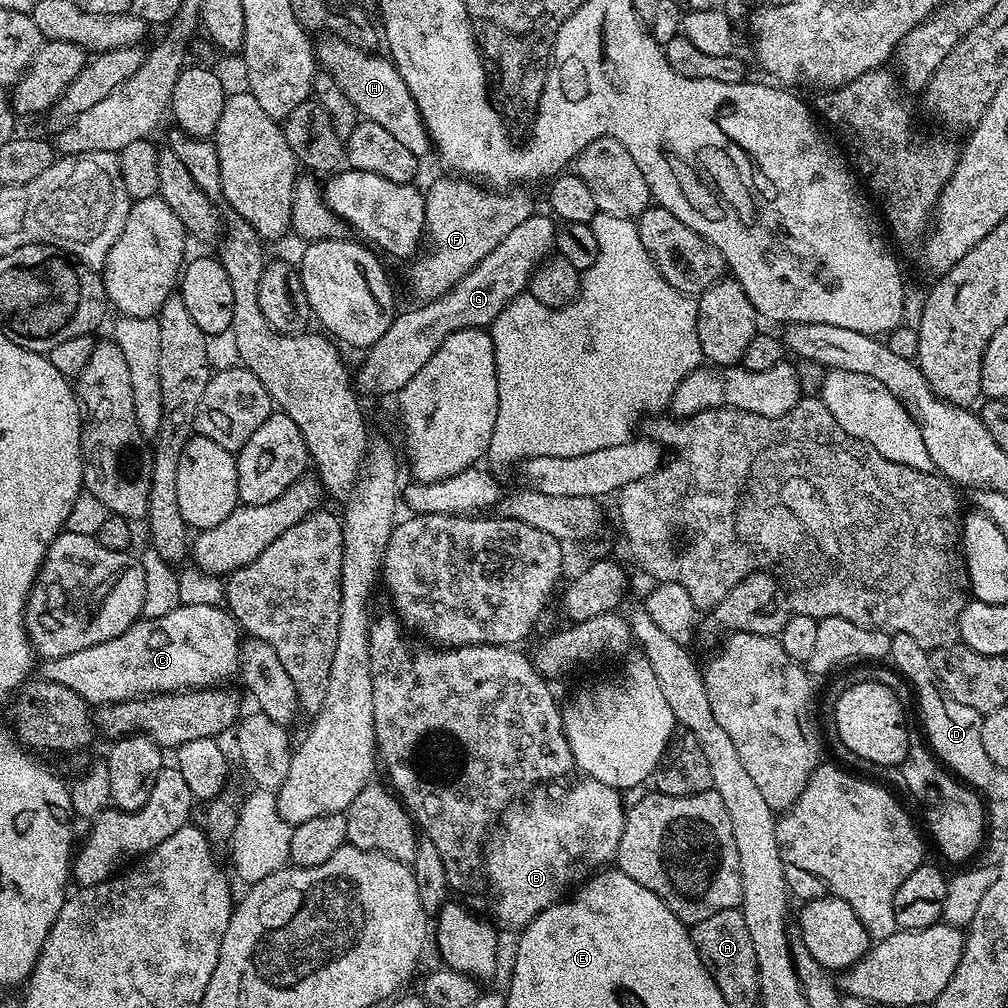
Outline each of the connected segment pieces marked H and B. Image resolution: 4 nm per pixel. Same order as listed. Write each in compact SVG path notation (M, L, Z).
M329 35L327 39L315 45L319 67L328 72L334 82L338 82L342 94L350 98L363 119L378 122L378 126L383 126L399 144L406 146L410 154L424 158L430 152L430 137L420 108L414 102L406 82L402 82L402 74L398 74L391 59L383 55L371 56L371 51L347 44L345 40L339 40L334 35Z
M579 778L565 788L556 782L537 786L527 797L525 808L503 813L504 829L496 840L489 839L482 853L482 872L488 876L492 887L492 900L496 903L496 916L508 928L523 929L539 912L567 897L577 886L596 875L616 859L618 842L622 842L622 830L626 804L621 793L597 780Z

